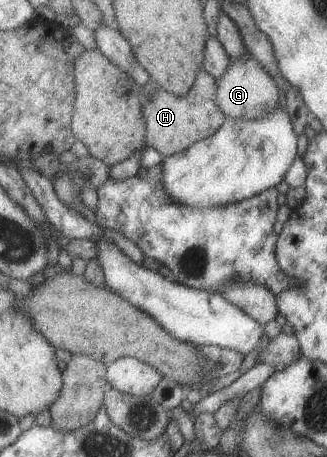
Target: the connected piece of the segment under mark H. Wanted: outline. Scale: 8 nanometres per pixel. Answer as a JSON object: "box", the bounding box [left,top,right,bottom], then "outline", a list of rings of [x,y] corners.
{"box":[140,69,224,157],"outline":[[[202,69],[196,74],[194,85],[186,95],[176,97],[162,87],[148,81],[140,91],[140,107],[145,121],[145,145],[156,149],[161,157],[168,157],[186,149],[192,143],[214,135],[224,121],[223,113],[215,105],[215,79]]]}

